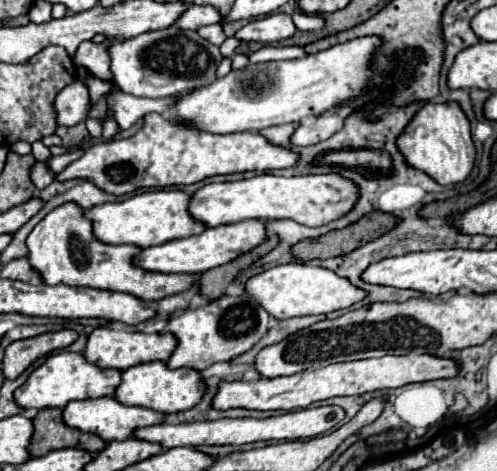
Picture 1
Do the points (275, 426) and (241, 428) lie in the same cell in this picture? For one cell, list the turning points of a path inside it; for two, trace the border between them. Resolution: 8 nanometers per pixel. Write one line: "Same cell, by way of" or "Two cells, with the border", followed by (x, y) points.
Same cell, by way of (258, 426)

